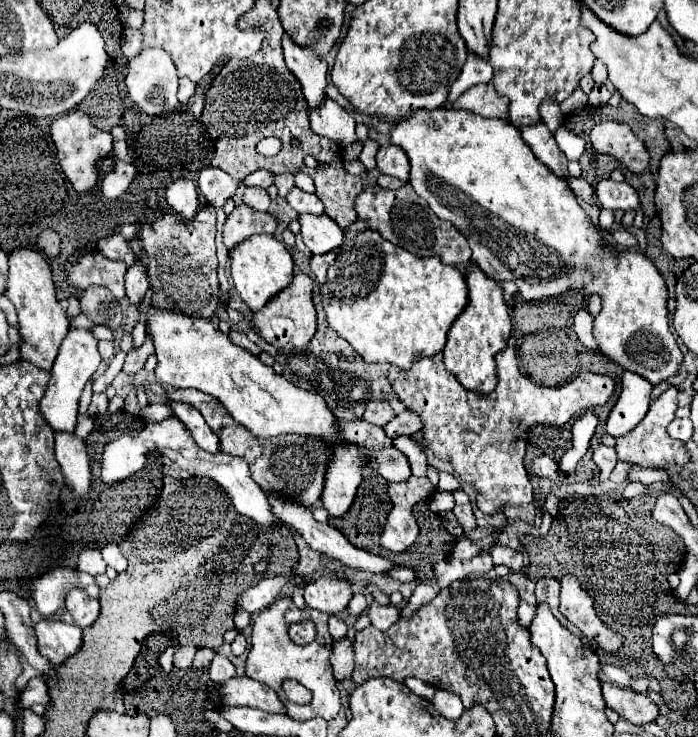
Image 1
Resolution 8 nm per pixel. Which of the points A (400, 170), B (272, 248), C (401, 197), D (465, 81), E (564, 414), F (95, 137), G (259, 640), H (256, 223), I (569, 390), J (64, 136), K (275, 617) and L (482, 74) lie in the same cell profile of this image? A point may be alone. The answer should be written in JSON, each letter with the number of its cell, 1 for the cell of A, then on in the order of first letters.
{"A":1,"B":2,"C":3,"D":4,"E":5,"F":6,"G":7,"H":8,"I":5,"J":6,"K":7,"L":4}

